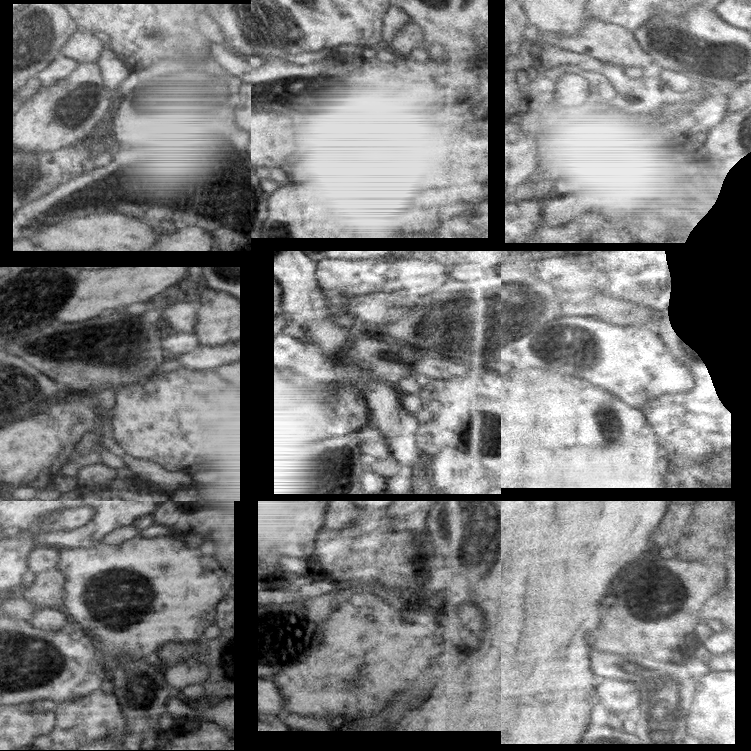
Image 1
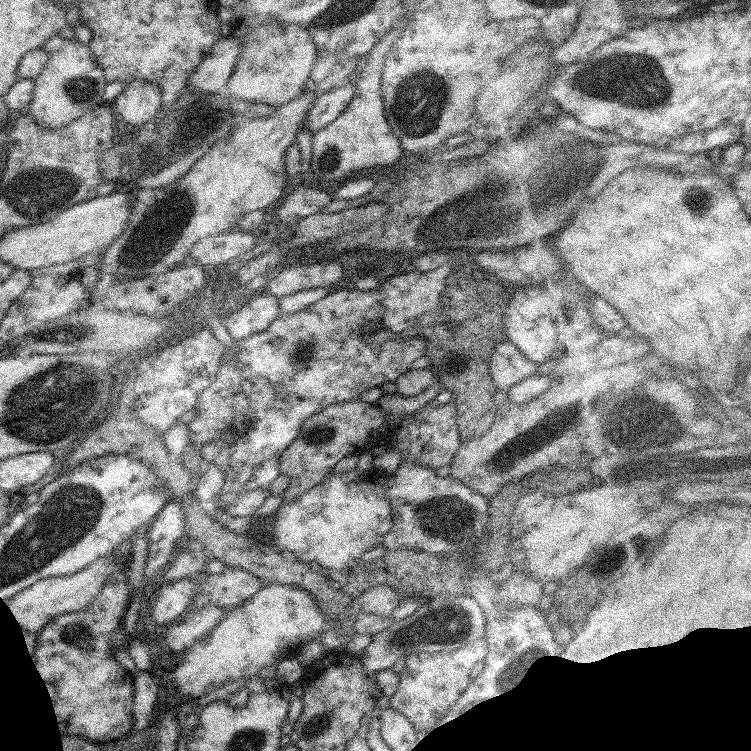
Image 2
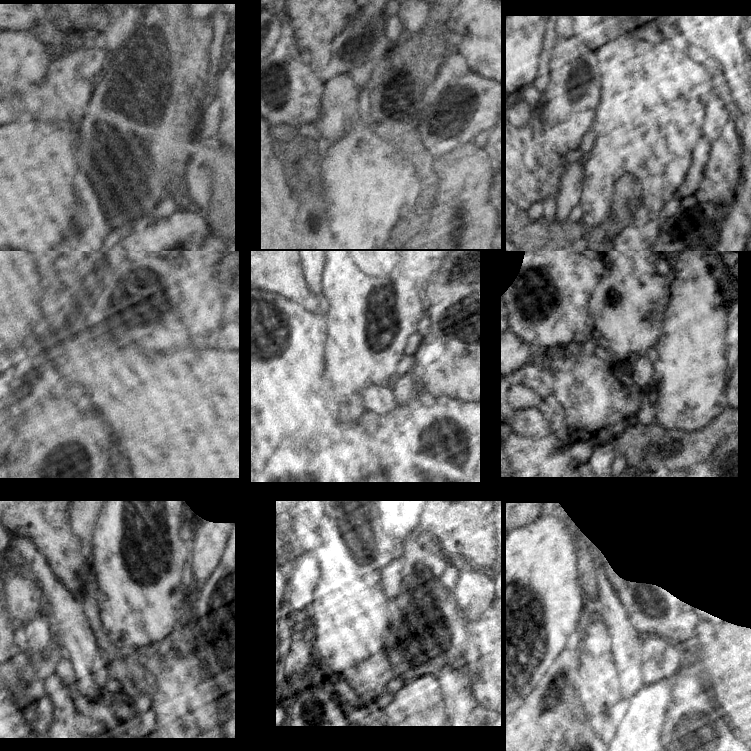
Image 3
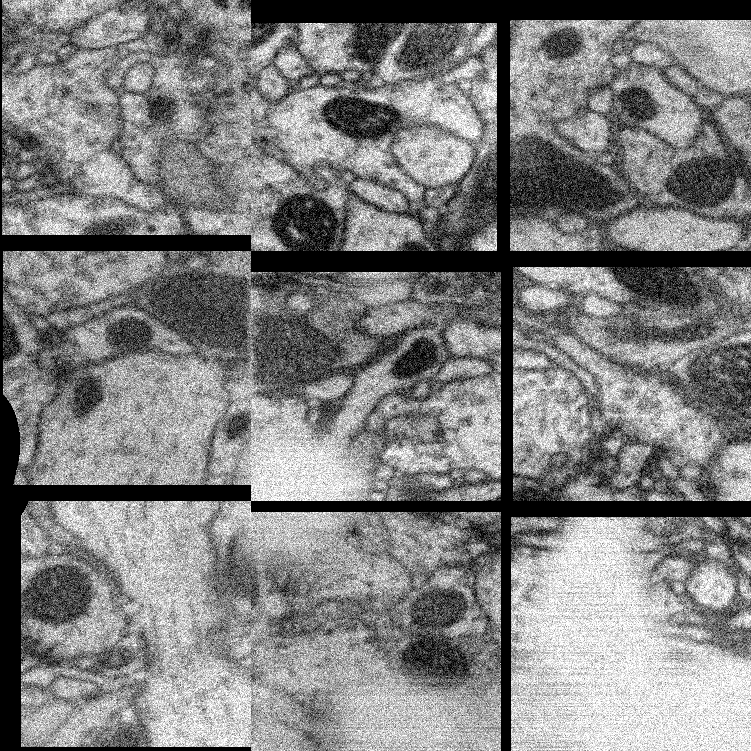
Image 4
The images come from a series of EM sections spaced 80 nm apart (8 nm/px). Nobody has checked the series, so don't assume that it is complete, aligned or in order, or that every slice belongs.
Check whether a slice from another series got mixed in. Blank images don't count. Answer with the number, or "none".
none

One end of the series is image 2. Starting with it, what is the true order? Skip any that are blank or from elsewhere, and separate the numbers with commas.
2, 3, 4, 1

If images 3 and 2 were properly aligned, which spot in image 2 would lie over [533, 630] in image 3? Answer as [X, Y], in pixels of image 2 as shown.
[48, 386]

